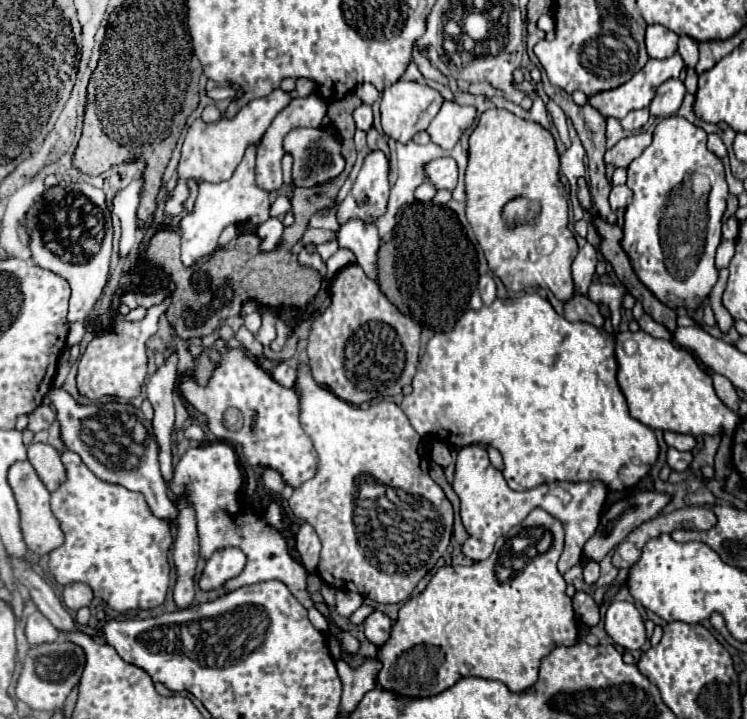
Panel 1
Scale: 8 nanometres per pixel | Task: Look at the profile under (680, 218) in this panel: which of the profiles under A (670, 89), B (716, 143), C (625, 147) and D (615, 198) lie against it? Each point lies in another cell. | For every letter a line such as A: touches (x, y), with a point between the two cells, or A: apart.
A: touches (666, 117)
B: touches (709, 149)
C: touches (642, 150)
D: touches (632, 194)

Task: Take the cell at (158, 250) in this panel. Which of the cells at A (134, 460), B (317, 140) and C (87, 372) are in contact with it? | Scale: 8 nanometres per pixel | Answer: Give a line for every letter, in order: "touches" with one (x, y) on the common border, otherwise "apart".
A: apart
B: touches (341, 156)
C: touches (172, 293)

